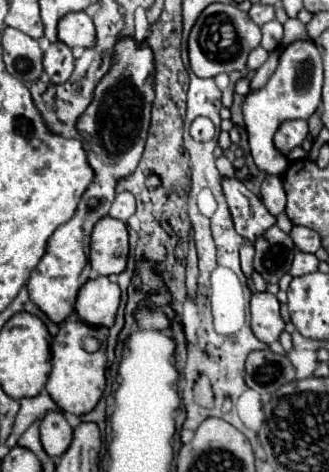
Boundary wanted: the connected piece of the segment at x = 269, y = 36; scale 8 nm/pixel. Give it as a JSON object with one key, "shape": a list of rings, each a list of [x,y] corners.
{"shape":[[[269,21],[265,25],[261,25],[261,47],[265,47],[267,51],[273,51],[279,47],[281,37],[283,37],[283,25],[279,21]]]}

